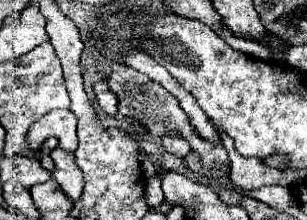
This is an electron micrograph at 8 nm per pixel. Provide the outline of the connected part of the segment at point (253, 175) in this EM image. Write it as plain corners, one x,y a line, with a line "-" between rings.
220,131
222,137
222,145
228,149
230,153
230,181
232,185
238,185
242,189
260,189
262,187
262,169
266,169
262,165
262,161
258,157
244,157
234,149
234,141

